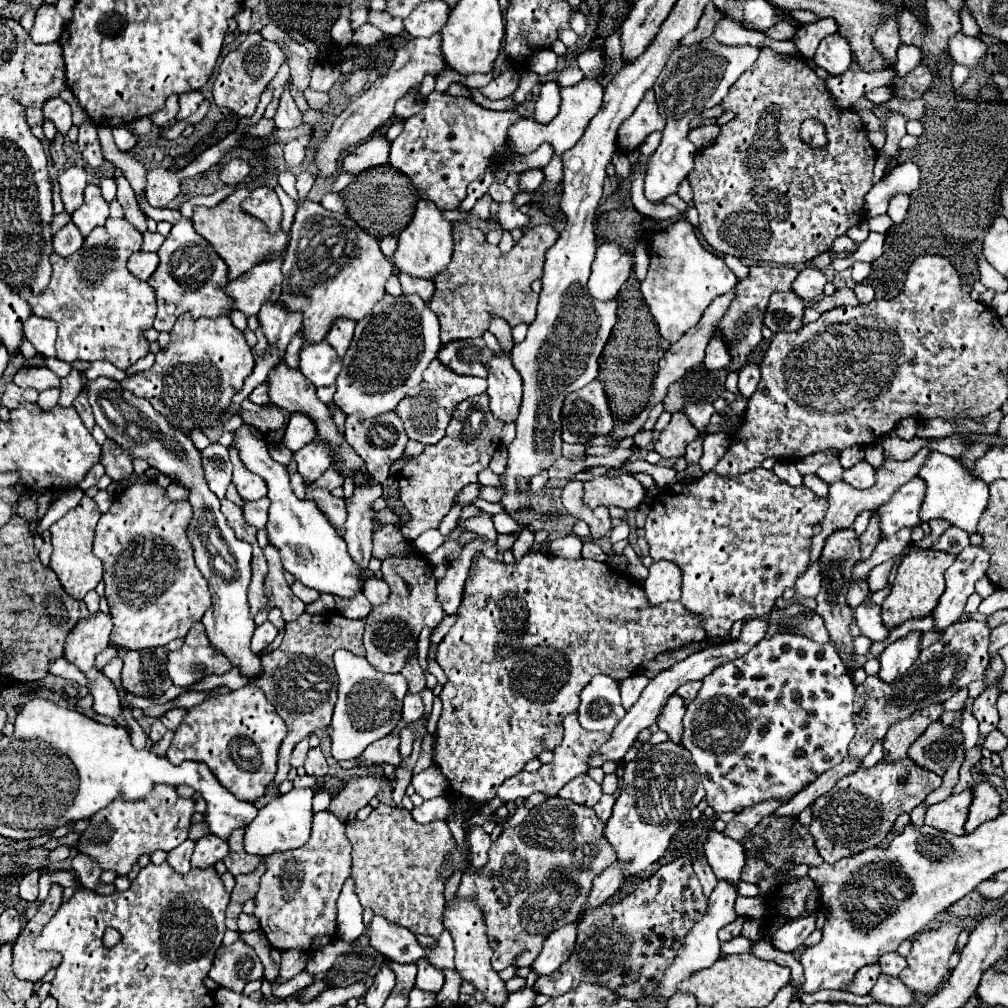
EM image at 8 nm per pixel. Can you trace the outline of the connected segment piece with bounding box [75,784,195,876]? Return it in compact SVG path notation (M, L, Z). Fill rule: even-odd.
M157 784L151 794L139 802L123 802L119 796L113 804L95 812L89 818L89 826L81 832L75 848L77 852L93 858L101 870L113 870L117 876L127 876L141 854L153 854L155 850L169 852L185 842L193 814L193 798L181 798L173 786Z

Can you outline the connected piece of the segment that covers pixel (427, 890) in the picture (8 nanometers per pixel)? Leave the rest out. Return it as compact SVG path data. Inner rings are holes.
M379 804L367 820L345 822L345 834L353 846L353 882L355 894L361 900L361 906L371 908L375 914L401 924L415 936L427 934L439 938L443 932L443 884L437 878L437 868L445 862L445 854L453 850L453 836L445 820L435 820L429 824L417 824L407 810L399 810L387 804Z

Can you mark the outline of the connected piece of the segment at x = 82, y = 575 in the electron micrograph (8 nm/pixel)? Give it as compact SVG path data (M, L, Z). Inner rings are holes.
M83 496L81 502L71 512L67 512L63 518L59 518L49 528L51 530L51 544L53 544L49 568L57 574L63 590L75 600L83 600L89 590L95 590L95 586L101 582L101 576L103 576L103 564L91 552L93 532L95 532L95 524L97 524L99 516L101 516L101 512L97 510L97 504L91 498Z

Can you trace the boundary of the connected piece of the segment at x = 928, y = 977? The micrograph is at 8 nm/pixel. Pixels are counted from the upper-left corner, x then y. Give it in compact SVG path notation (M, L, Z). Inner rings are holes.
M943 924L935 930L927 930L927 932L919 934L913 940L913 948L907 956L907 968L899 974L901 982L907 984L907 988L911 988L913 992L923 992L923 994L935 992L945 982L945 978L949 976L947 962L951 958L951 952L957 944L959 934L961 934L961 926L957 926L957 924Z

